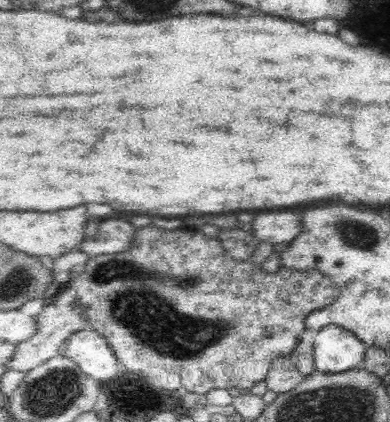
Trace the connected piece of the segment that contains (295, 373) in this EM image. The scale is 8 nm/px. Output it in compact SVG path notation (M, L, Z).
M288 354L280 356L272 363L265 381L267 389L278 395L278 393L288 393L288 391L296 389L304 379L305 377L294 364L291 354Z

